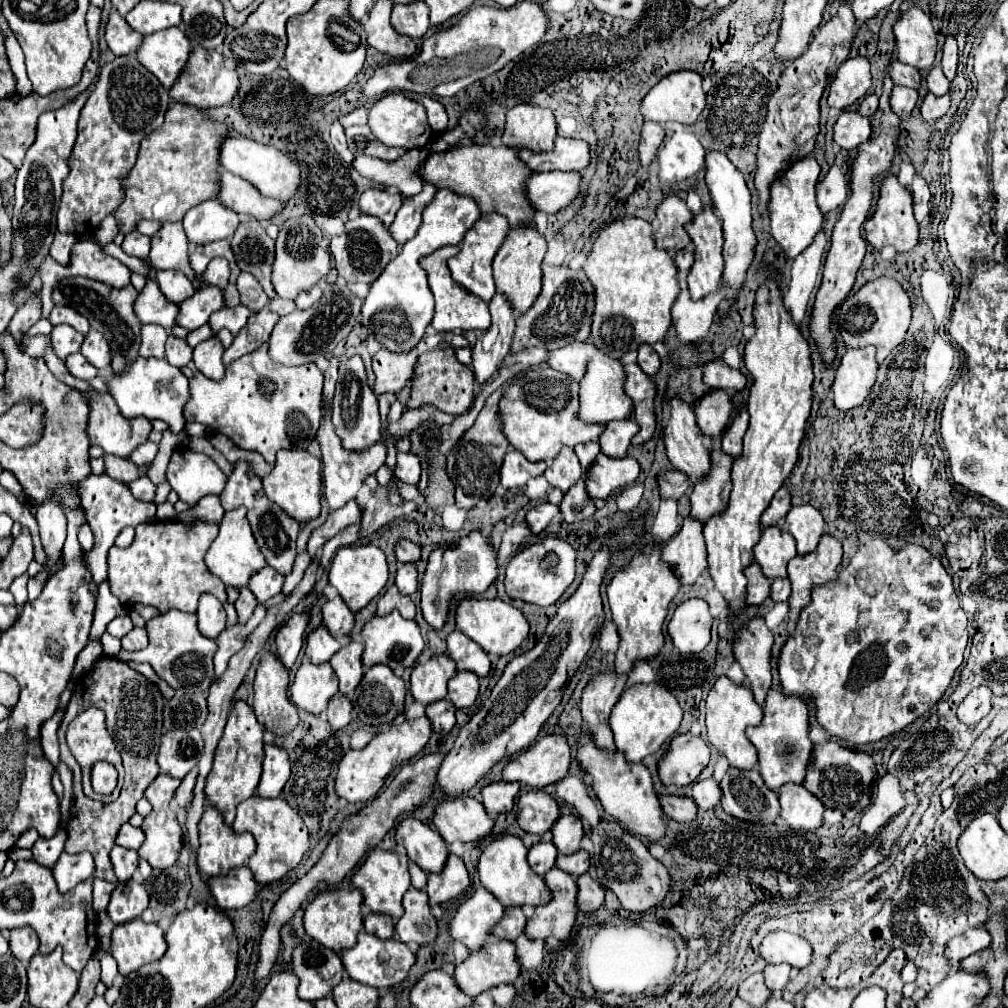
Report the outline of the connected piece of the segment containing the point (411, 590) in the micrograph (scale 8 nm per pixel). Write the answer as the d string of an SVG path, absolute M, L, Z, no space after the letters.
M401 564L399 570L397 570L397 576L395 576L395 586L405 594L405 596L411 596L415 594L417 590L417 568L415 564Z

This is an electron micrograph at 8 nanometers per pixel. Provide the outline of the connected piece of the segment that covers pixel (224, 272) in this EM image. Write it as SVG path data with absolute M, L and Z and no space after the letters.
M215 258L209 268L207 268L207 276L203 276L205 282L213 284L213 286L219 286L219 288L225 288L227 286L227 280L229 280L229 264L225 258Z

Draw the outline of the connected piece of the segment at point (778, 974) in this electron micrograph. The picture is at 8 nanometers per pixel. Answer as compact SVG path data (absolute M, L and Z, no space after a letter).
M767 964L763 968L763 976L765 976L765 986L775 992L775 990L783 990L783 986L789 982L789 972L791 966L789 964Z

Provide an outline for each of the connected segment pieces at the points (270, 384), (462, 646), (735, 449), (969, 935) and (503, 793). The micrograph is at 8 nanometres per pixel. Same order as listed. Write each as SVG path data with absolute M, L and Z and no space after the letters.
M269 344L229 364L219 382L195 372L189 380L189 404L183 416L225 434L243 450L261 452L269 464L281 448L307 448L319 428L319 422L309 422L309 364L285 368L271 360Z
M453 630L447 636L447 652L455 660L459 670L475 672L479 678L485 678L491 670L491 662L489 662L489 656L485 654L485 650L479 648L477 644L473 644L473 640L469 640L459 630Z
M739 410L737 416L731 420L731 424L723 432L723 450L727 454L731 454L733 458L737 458L741 454L741 446L743 446L743 436L747 432L747 424L749 424L747 410Z
M981 926L981 928L973 928L969 932L963 932L961 936L955 936L953 940L949 940L949 944L945 946L945 956L951 962L961 962L963 958L981 952L989 946L989 932Z
M491 782L481 790L483 806L489 816L497 816L501 812L509 812L515 804L519 792L517 782Z

